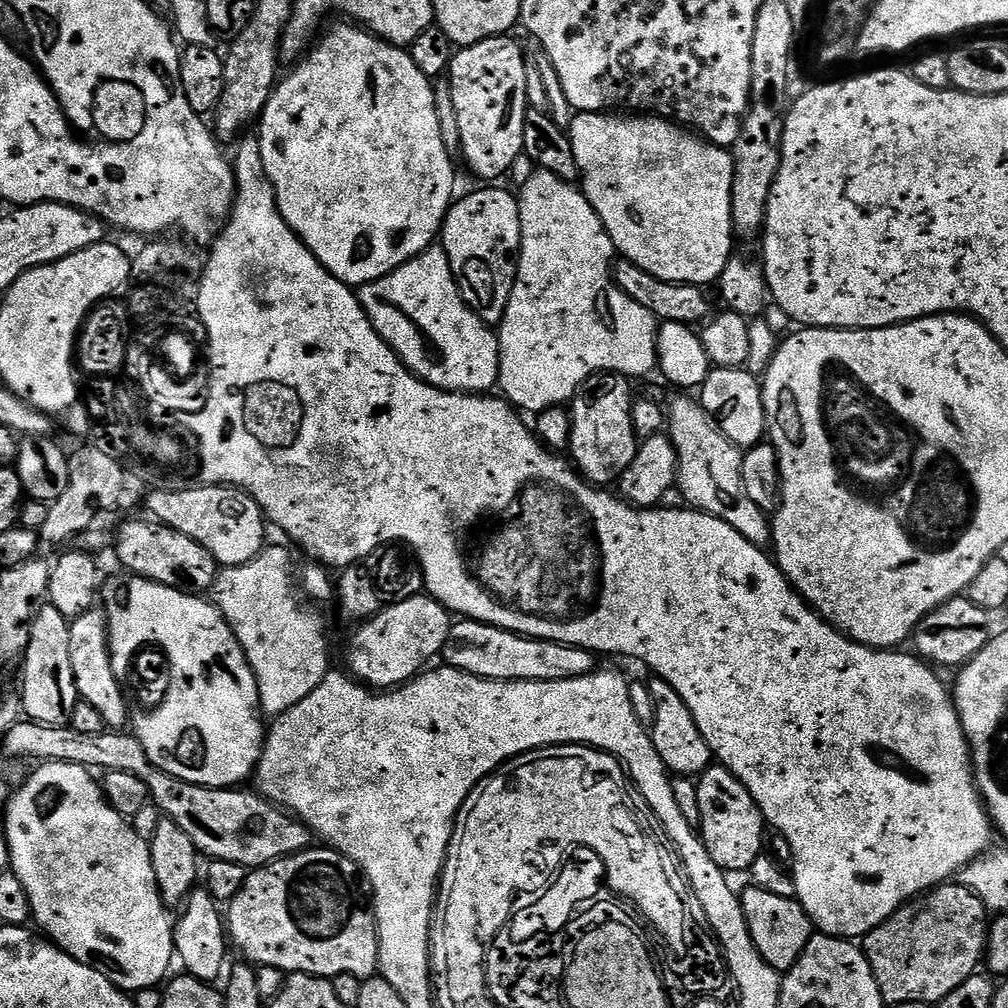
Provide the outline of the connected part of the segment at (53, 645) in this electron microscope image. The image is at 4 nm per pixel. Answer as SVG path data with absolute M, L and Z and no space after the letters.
M45 602L30 626L30 642L22 657L24 681L20 684L18 699L23 715L38 724L67 725L74 714L74 706L81 700L70 666L69 623L53 604Z

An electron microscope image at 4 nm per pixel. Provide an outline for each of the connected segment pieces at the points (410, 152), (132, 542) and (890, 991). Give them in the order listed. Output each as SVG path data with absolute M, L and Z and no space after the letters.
M352 22L344 23L348 24L336 24L332 29L329 27L319 37L315 47L295 65L297 68L285 80L283 77L277 83L270 102L265 106L264 114L258 121L258 139L262 162L274 186L276 205L284 221L296 231L296 237L313 252L318 262L322 262L327 272L334 274L334 278L344 284L359 286L372 284L378 278L398 270L398 266L410 262L427 248L433 247L435 240L432 239L441 235L444 219L448 217L448 209L454 203L452 191L456 188L456 168L452 165L453 153L446 150L446 142L442 142L442 129L438 127L436 89L433 81L426 74L422 74L418 66L414 66L411 51L389 44L387 40L381 40L363 26Z
M155 519L132 520L129 524L121 523L114 537L114 549L125 573L141 576L158 582L162 586L176 588L180 592L193 594L211 593L218 565L214 554L206 550L194 538L186 538L178 530L161 524Z
M945 882L902 905L889 920L863 937L864 956L874 970L885 1005L939 1005L950 990L962 986L966 978L977 975L986 956L986 909L984 901L959 882Z

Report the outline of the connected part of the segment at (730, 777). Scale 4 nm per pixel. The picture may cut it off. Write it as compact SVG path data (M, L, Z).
M710 766L700 773L696 789L700 815L698 835L704 841L710 858L717 868L724 869L725 873L747 873L754 861L765 851L766 821L754 798L750 798L746 786L738 782L736 775L723 766Z

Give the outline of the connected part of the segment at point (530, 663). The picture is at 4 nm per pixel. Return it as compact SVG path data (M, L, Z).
M460 618L453 623L450 634L444 643L442 660L449 668L457 668L487 680L573 680L579 676L588 676L597 671L597 653L588 652L585 648L559 644L553 640L534 640L530 636L518 636L477 620Z

